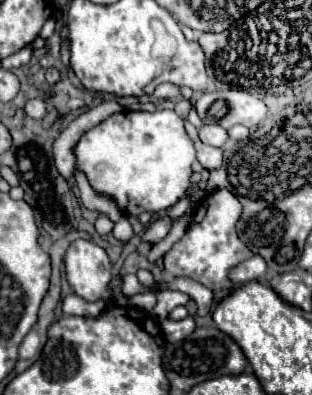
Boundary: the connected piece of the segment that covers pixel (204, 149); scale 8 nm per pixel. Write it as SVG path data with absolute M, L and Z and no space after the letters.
M186 123L186 129L188 129L190 137L194 139L194 145L196 145L196 153L198 153L198 161L200 161L200 165L202 165L206 171L218 169L218 167L222 165L222 149L204 145L204 143L198 139L198 131L196 131L190 123Z

